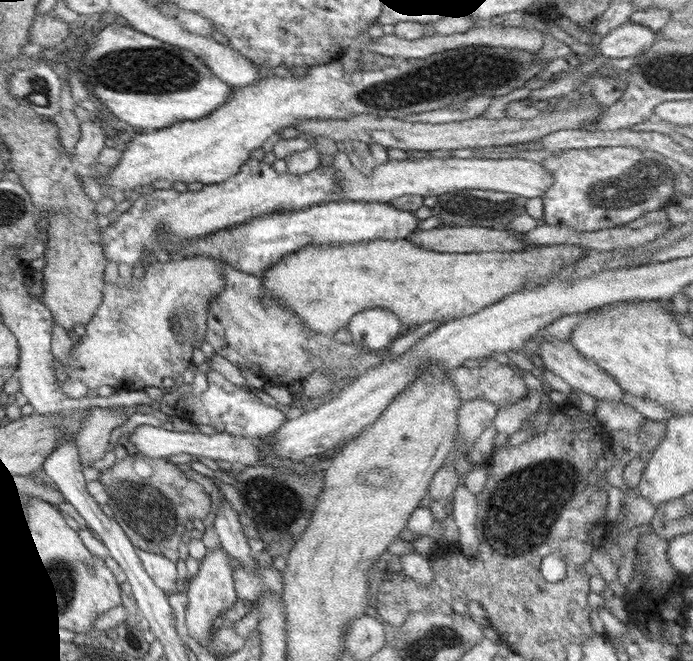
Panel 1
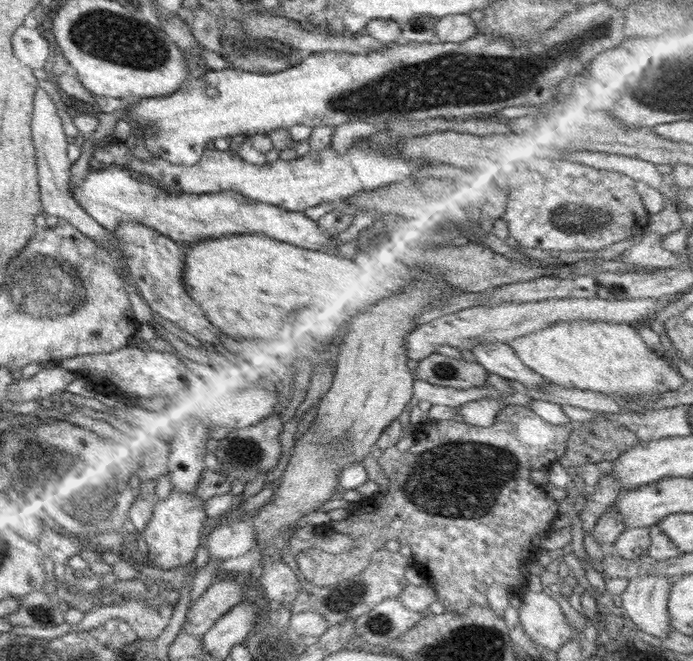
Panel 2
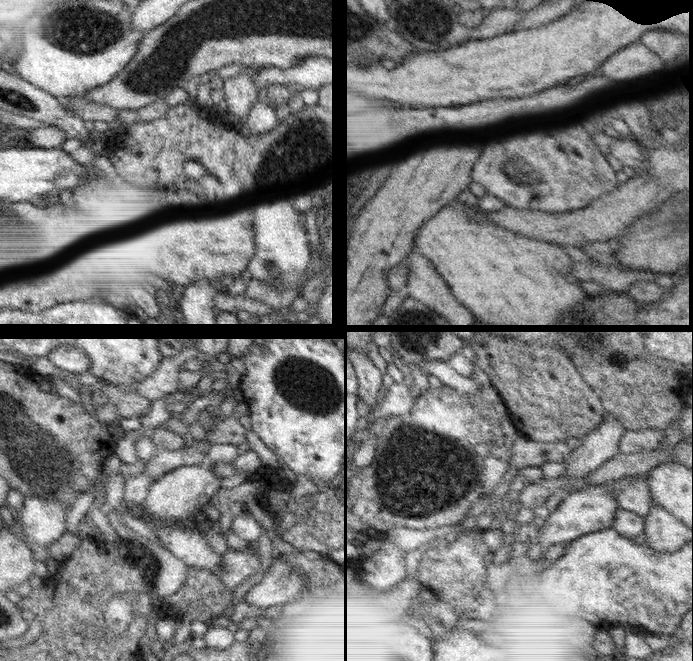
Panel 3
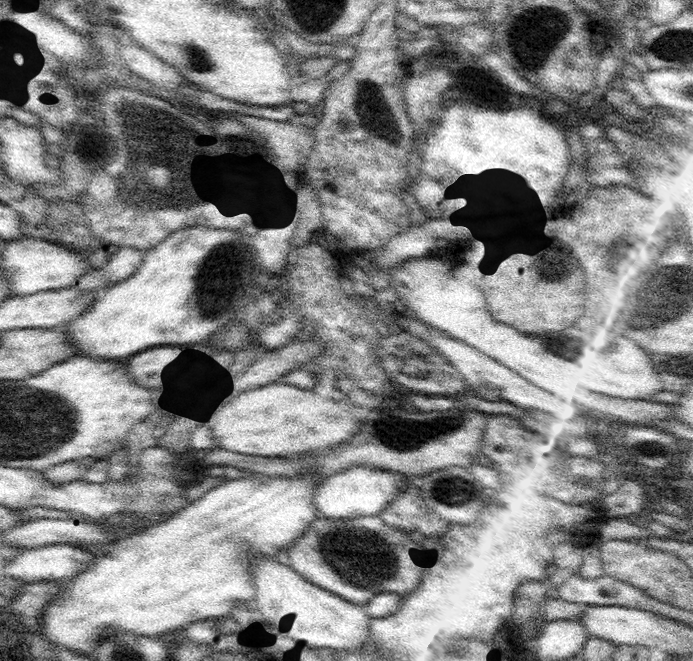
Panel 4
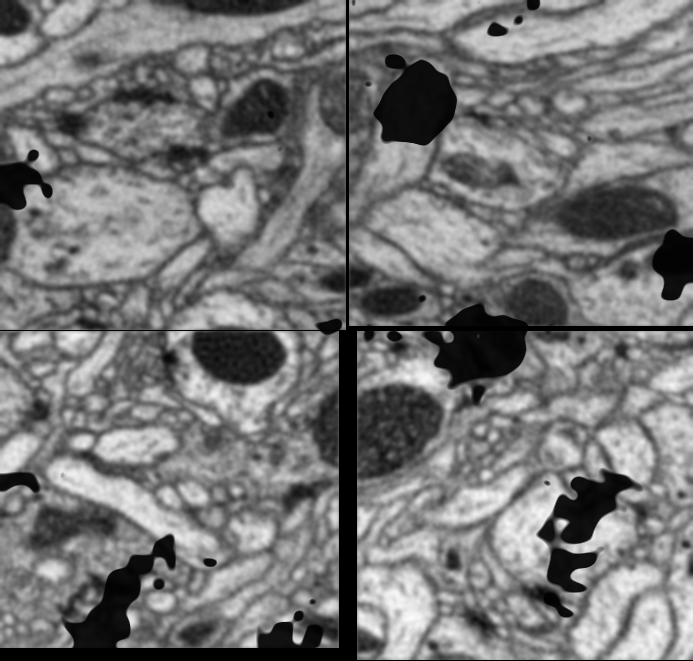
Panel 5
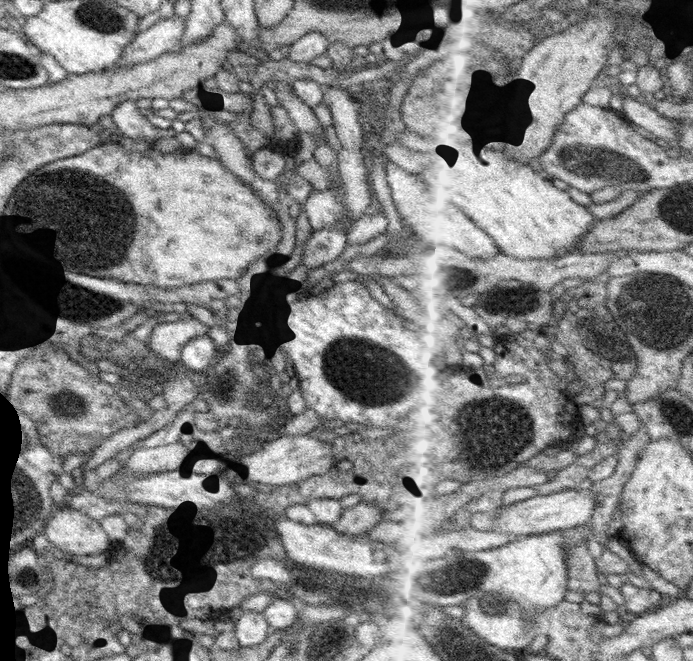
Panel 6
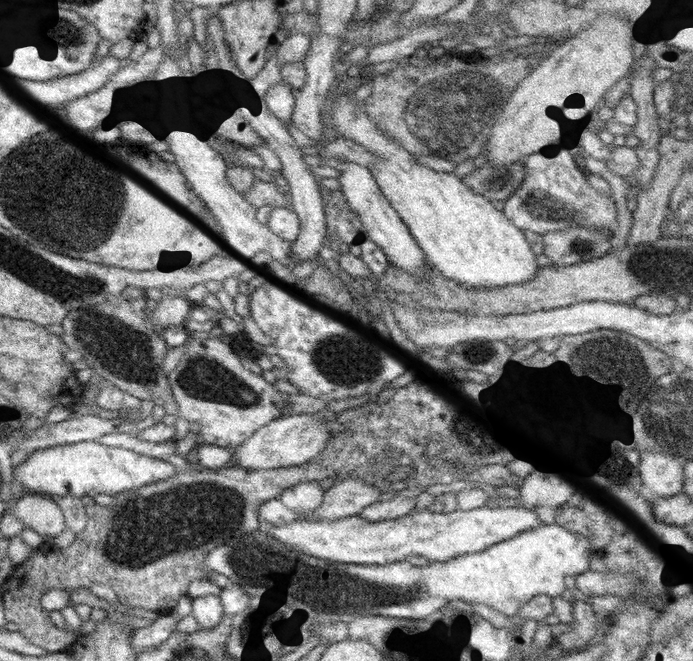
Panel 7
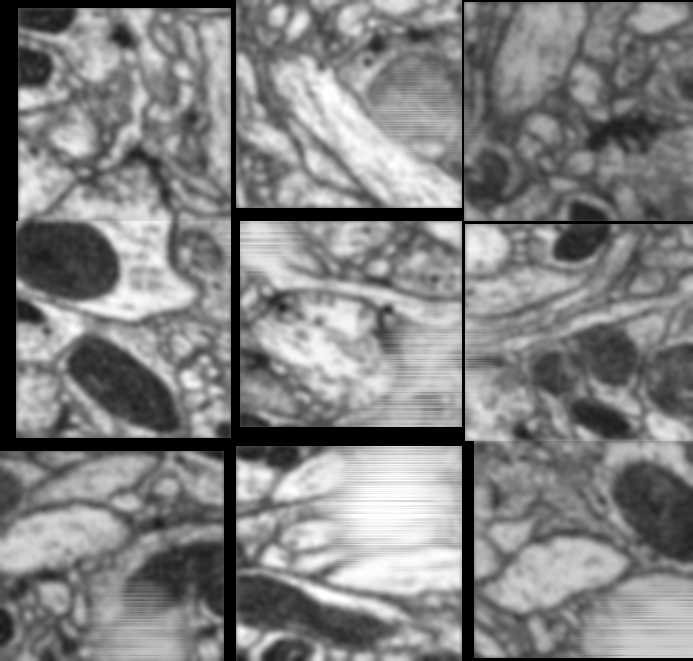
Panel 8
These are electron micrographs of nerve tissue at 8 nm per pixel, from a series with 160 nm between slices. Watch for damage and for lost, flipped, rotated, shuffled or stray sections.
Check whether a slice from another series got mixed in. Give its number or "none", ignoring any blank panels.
4

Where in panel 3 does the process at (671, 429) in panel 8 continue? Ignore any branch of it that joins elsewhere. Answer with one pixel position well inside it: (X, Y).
(663, 531)

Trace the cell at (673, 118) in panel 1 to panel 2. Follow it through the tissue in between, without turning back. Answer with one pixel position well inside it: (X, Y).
(688, 133)

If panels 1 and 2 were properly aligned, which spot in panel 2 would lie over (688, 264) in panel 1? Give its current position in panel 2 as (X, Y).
(662, 296)

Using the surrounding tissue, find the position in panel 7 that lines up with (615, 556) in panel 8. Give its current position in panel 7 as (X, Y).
(601, 542)

